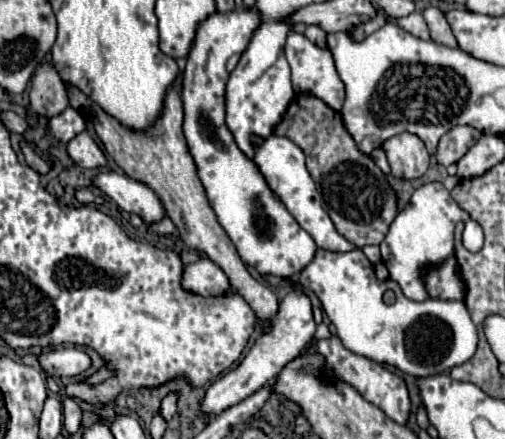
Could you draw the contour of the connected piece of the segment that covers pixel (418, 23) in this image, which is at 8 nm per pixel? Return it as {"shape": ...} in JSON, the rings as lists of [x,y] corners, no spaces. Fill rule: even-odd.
{"shape":[[[408,16],[408,18],[398,18],[398,20],[394,20],[398,26],[402,26],[406,32],[410,32],[410,34],[414,34],[414,36],[418,36],[418,38],[422,38],[422,40],[428,40],[430,38],[430,32],[428,32],[428,28],[426,28],[426,24],[424,24],[424,18],[422,16]]]}

